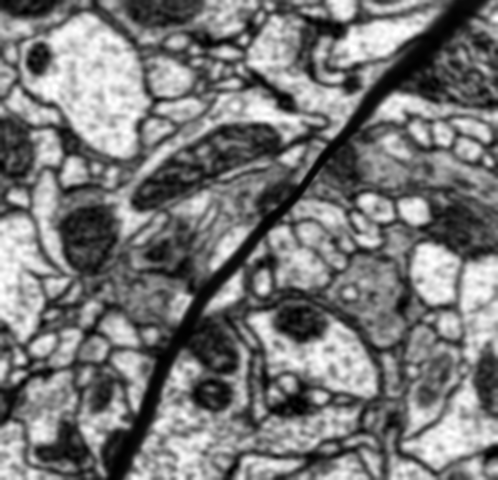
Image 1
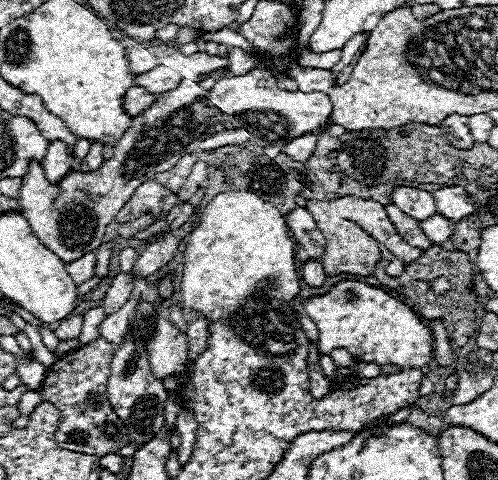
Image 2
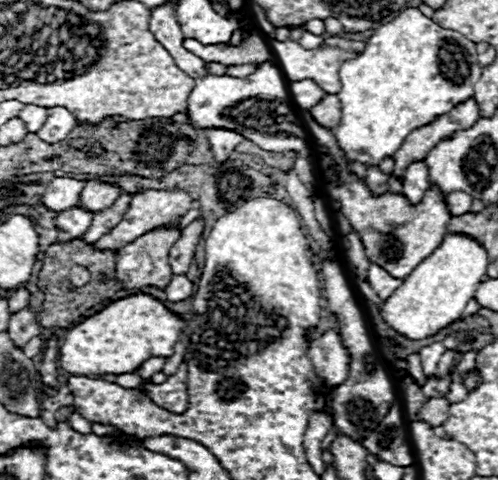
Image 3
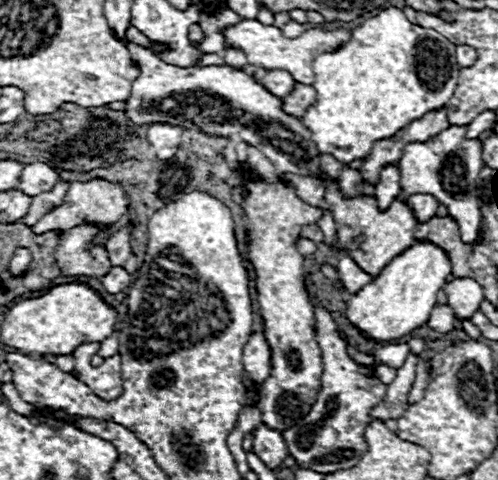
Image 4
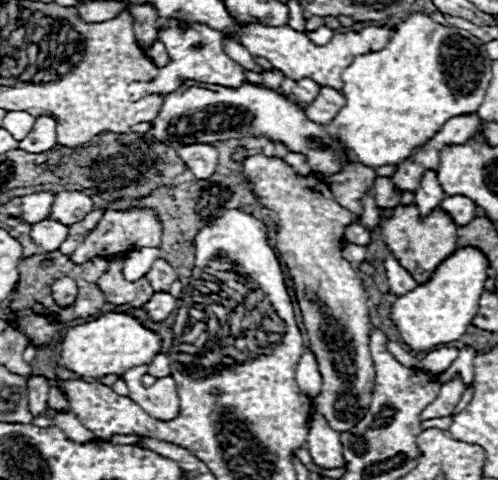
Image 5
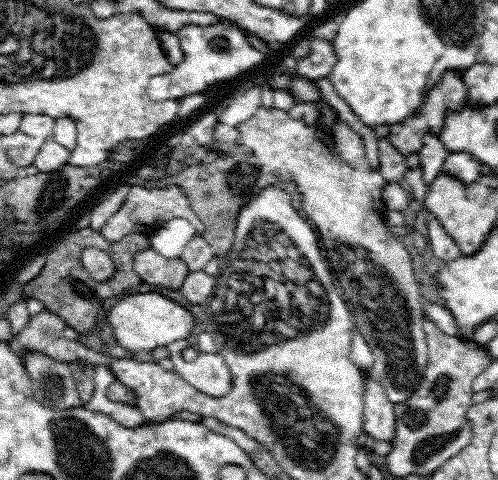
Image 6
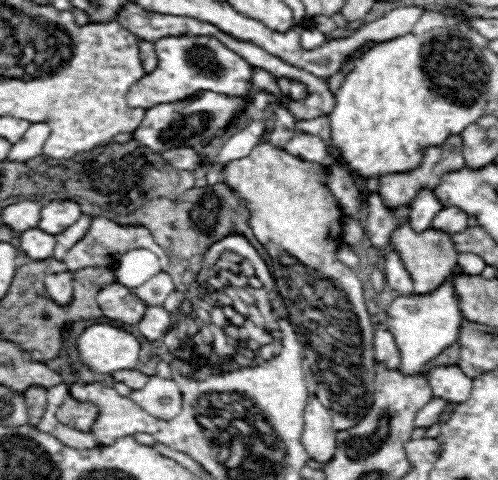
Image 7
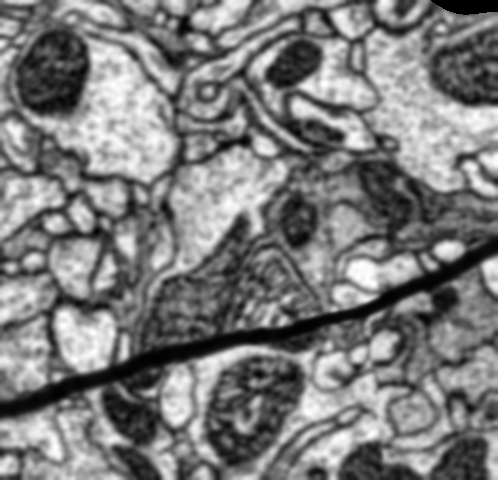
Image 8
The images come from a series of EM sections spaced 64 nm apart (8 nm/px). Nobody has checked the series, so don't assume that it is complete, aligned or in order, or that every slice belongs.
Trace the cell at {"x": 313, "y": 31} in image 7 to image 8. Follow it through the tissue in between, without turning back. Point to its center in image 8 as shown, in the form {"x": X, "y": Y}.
{"x": 199, "y": 44}

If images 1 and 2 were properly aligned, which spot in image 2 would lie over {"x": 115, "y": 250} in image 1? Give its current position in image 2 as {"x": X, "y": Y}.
{"x": 103, "y": 227}

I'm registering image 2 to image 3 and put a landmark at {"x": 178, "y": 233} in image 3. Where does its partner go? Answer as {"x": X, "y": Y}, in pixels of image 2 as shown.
{"x": 320, "y": 226}

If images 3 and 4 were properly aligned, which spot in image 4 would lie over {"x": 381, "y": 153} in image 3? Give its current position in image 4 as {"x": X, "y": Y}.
{"x": 357, "y": 147}

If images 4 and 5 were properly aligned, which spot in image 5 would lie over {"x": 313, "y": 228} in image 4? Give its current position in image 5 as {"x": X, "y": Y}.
{"x": 357, "y": 233}

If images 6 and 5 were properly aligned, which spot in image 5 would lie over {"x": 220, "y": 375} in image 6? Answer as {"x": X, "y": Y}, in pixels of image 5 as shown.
{"x": 171, "y": 399}

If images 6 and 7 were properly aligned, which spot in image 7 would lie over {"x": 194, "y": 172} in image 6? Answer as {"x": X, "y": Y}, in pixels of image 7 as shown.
{"x": 161, "y": 201}

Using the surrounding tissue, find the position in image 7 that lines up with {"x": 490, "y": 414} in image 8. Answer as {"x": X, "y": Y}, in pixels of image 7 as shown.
{"x": 2, "y": 413}

